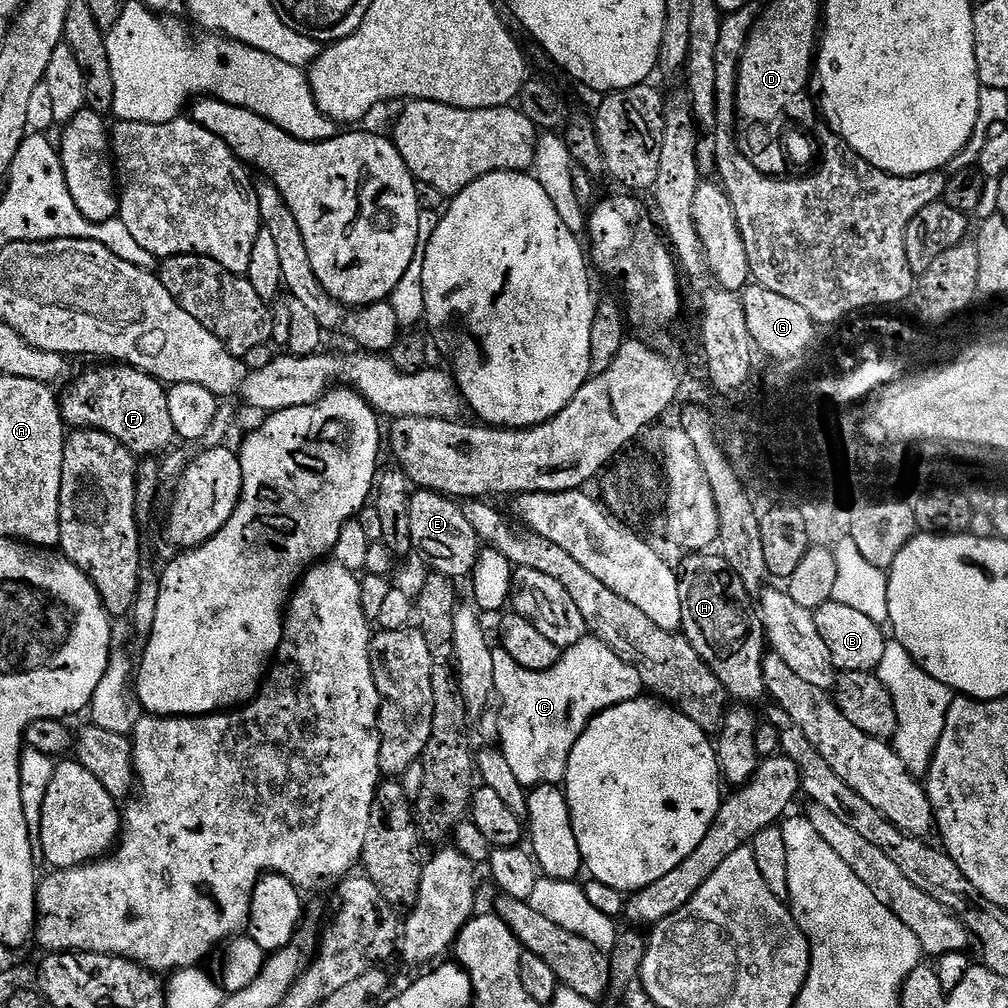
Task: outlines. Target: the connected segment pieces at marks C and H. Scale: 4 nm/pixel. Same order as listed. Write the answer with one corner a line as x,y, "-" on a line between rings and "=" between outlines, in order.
595,634
563,649
558,663
545,672
518,666
502,647
495,649
493,660
500,712
498,747
525,790
540,784
563,785
570,750
589,722
599,712
637,699
645,691
638,670
=
694,552
678,564
682,594
682,635
698,650
702,662
714,670
729,697
735,700
765,699
764,657
766,637
760,613
738,574
721,554

